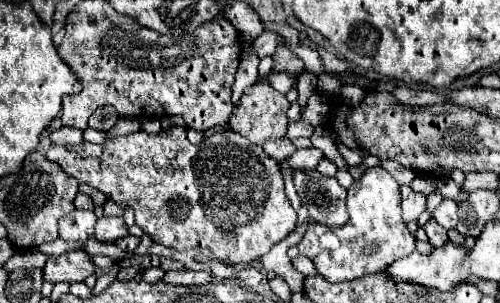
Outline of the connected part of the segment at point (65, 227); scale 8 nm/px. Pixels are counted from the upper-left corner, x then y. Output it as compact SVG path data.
M73 210L59 220L59 238L83 242L93 238L93 228L97 224L97 216L93 210Z

